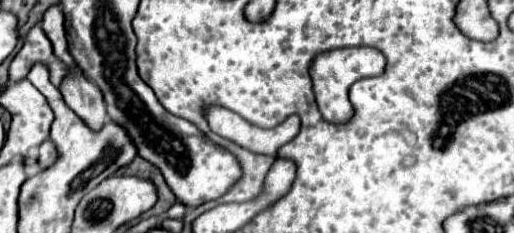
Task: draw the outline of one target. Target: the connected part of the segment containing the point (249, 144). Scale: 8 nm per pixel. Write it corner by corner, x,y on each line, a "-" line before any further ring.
214,106
206,112
206,118
210,122
212,132
220,134
226,140
236,142
238,146
252,150
256,154
276,154
280,146
284,146
286,142
290,142
298,130
300,130
300,118
296,114
292,114
286,122
282,122
280,126
266,130
258,128
254,124
248,124
244,118
240,118
238,114

